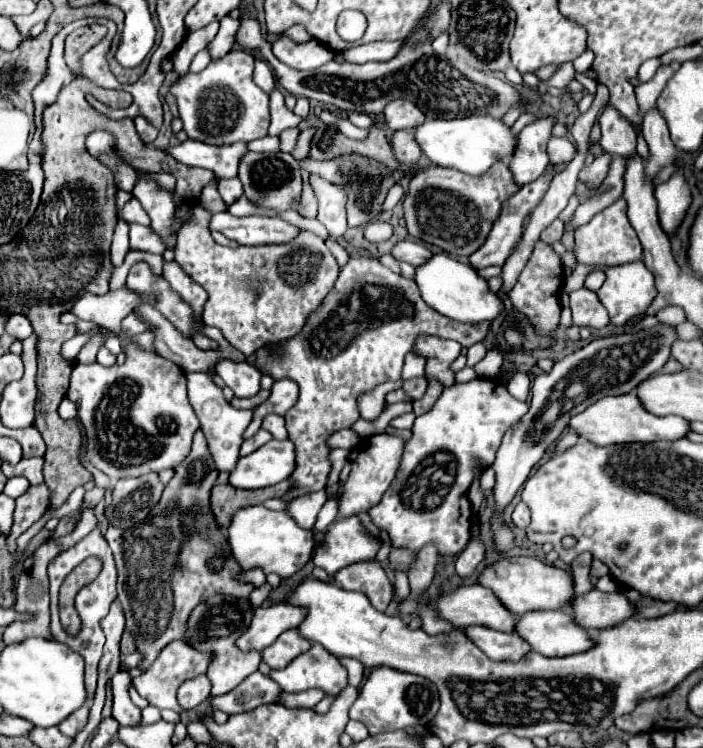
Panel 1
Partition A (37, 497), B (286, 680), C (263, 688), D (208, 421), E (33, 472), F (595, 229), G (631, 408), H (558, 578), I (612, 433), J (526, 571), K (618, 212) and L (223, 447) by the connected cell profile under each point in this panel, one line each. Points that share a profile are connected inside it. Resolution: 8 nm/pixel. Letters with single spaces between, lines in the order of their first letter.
A
B
C
D L
E
F K
G I
H J

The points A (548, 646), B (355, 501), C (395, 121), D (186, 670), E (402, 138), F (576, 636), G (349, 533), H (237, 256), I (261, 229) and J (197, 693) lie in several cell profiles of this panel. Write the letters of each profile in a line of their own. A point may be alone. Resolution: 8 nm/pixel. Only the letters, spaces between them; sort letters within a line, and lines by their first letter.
A F
B
C
D
E
G
H
I
J

